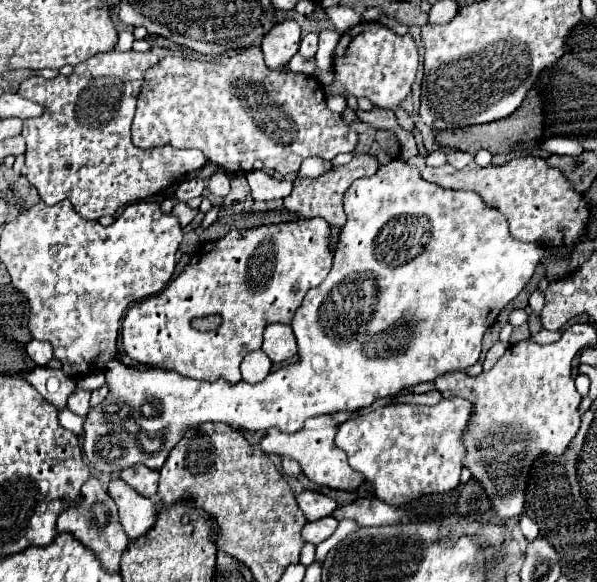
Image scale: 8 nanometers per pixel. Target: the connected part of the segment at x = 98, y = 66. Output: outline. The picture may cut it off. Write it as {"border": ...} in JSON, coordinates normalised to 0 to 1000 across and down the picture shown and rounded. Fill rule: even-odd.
{"border":[[[186,86],[186,89],[176,89],[176,93],[152,96],[149,103],[129,110],[129,113],[122,117],[122,127],[119,127],[119,131],[95,131],[95,134],[89,134],[89,137],[45,134],[45,137],[35,141],[35,148],[32,148],[28,158],[32,158],[39,168],[45,168],[45,172],[55,172],[55,175],[75,182],[72,199],[39,206],[39,237],[42,237],[42,244],[45,244],[45,254],[42,254],[42,285],[39,285],[35,299],[45,302],[45,309],[62,323],[69,344],[75,344],[82,354],[89,354],[89,351],[102,347],[102,340],[112,340],[112,344],[119,344],[119,351],[126,354],[126,361],[136,368],[136,375],[142,375],[142,378],[166,378],[169,371],[189,371],[189,368],[196,368],[206,354],[213,354],[213,351],[219,351],[219,347],[243,344],[243,340],[253,340],[253,337],[263,337],[263,333],[276,333],[276,326],[286,323],[290,316],[296,316],[310,299],[340,289],[340,282],[347,278],[347,271],[340,268],[337,258],[296,258],[296,254],[286,254],[286,251],[236,258],[236,254],[223,251],[223,244],[219,244],[219,227],[216,227],[216,223],[219,223],[219,206],[223,206],[226,175],[229,175],[233,155],[236,155],[236,148],[240,148],[240,127],[243,127],[243,120],[256,117],[263,107],[266,107],[266,100],[263,100],[256,89],[236,93],[236,89],[226,89],[226,86],[216,86],[216,89]]]}

